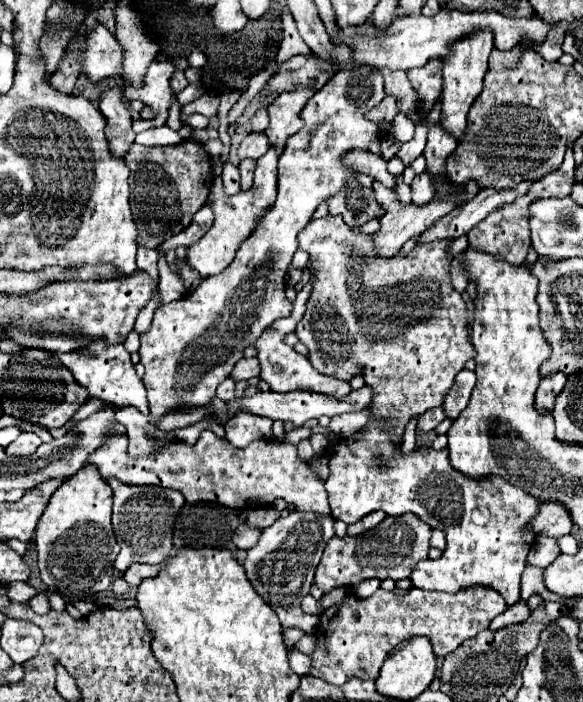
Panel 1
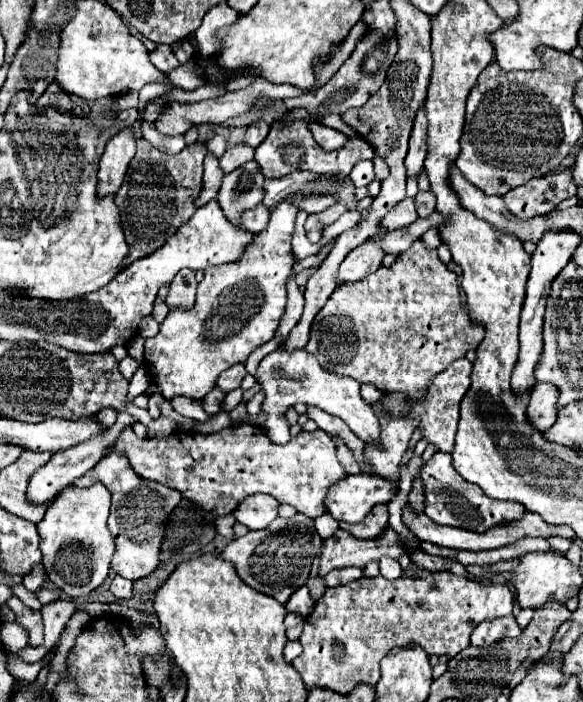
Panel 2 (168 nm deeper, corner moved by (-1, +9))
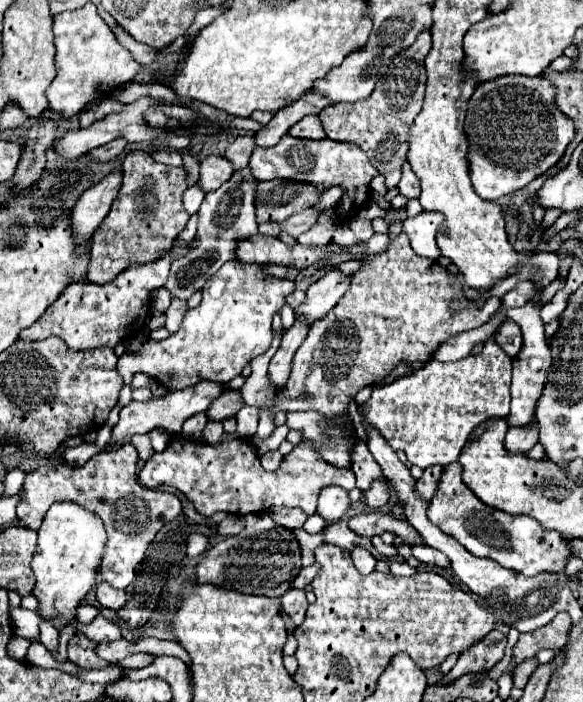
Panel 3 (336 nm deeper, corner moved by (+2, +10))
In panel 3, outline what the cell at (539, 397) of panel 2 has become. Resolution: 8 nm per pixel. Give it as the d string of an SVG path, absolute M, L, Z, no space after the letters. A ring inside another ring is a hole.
M530 424L524 428L510 428L506 434L506 450L512 454L528 452L538 442L538 424Z

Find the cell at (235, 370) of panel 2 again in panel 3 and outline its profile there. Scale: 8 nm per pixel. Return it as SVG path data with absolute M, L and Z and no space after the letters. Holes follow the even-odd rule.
M198 382L196 386L190 386L186 390L178 390L178 392L168 392L164 398L150 398L146 402L130 402L120 410L120 422L114 426L112 430L112 440L110 442L122 442L128 440L134 434L148 434L156 428L162 428L168 436L180 436L182 434L182 424L198 414L208 410L208 406L224 392L224 384L220 382Z

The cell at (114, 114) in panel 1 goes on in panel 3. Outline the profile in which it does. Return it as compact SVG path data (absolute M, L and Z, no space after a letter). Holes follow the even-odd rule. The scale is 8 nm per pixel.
M114 170L102 182L98 182L96 186L92 186L80 196L70 216L70 226L78 242L90 242L90 238L94 236L94 230L98 230L98 226L106 218L120 190L120 182L122 182L122 170Z

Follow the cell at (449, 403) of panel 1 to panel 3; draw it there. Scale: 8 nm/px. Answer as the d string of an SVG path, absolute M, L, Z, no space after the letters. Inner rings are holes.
M494 338L484 342L484 348L476 356L468 356L458 362L428 362L428 366L422 366L422 370L414 370L414 374L408 374L406 378L398 378L398 382L376 386L372 388L370 398L362 404L362 414L374 430L378 430L392 450L402 450L408 460L422 470L434 464L448 466L450 462L456 462L470 432L482 424L488 418L506 418L510 410L510 374L512 374L512 358L502 350Z

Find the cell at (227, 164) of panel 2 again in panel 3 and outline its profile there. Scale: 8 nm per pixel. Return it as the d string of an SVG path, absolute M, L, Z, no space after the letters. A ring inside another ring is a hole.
M206 156L200 162L198 186L208 194L218 190L232 176L232 164L222 156Z

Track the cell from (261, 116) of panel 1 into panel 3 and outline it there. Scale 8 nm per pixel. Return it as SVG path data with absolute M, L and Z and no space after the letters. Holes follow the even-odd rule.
M238 136L234 140L234 144L230 144L224 152L224 158L228 158L234 166L234 172L236 170L242 170L248 166L248 160L250 160L250 154L254 150L254 138L252 136Z

